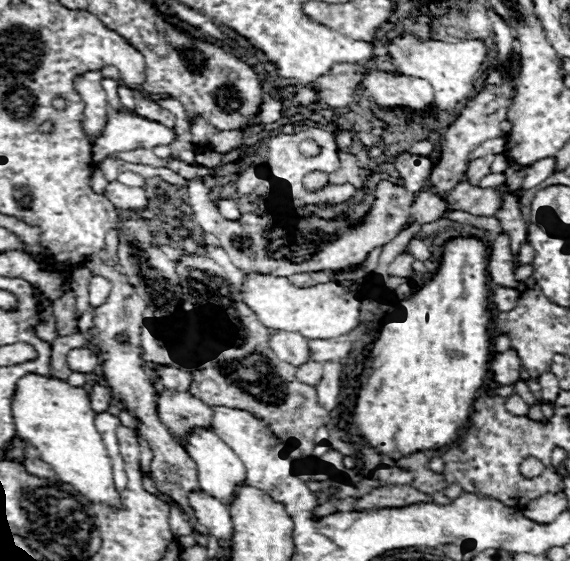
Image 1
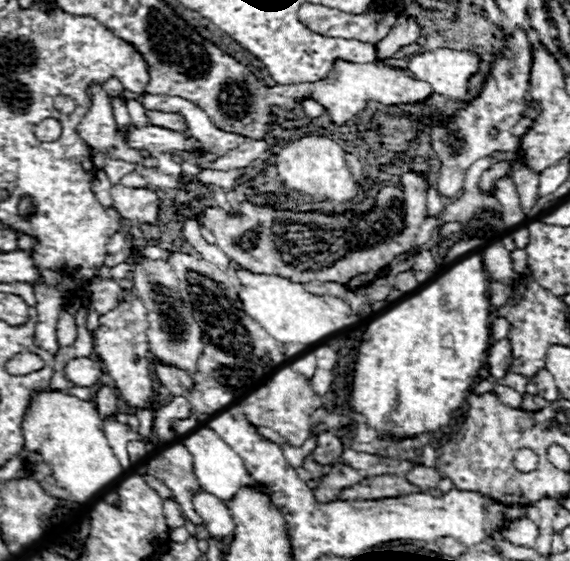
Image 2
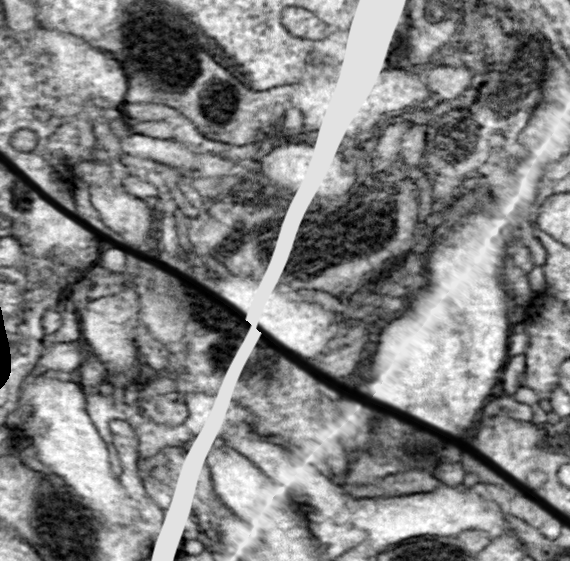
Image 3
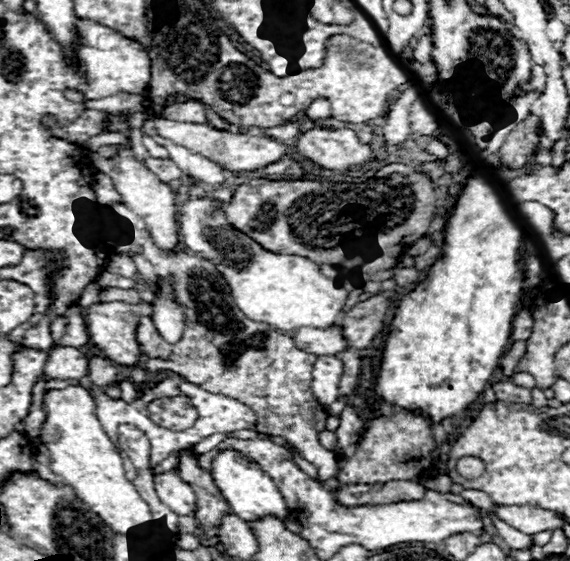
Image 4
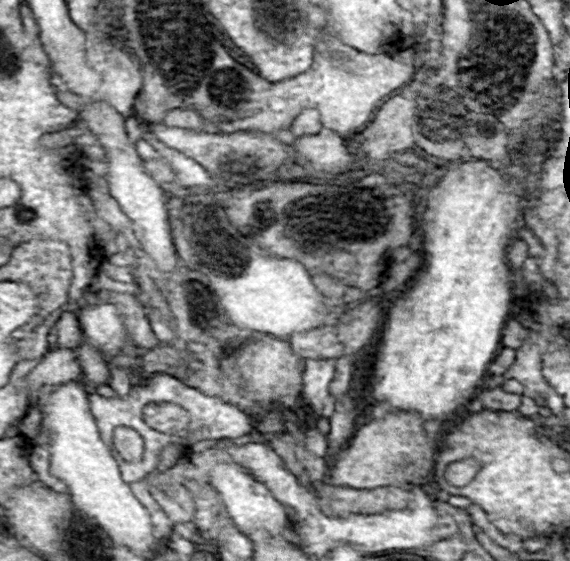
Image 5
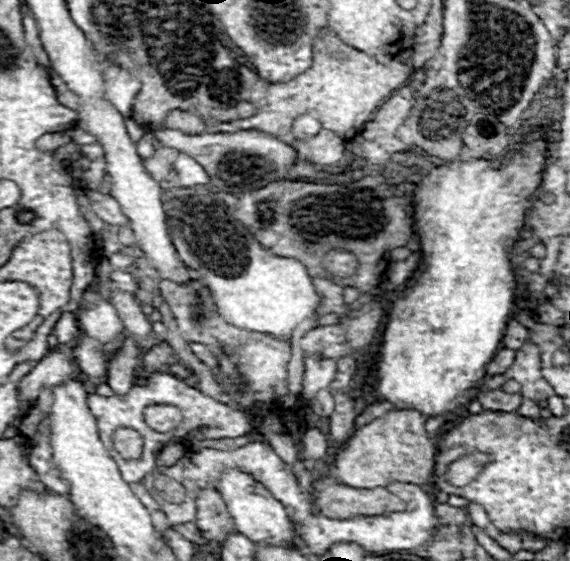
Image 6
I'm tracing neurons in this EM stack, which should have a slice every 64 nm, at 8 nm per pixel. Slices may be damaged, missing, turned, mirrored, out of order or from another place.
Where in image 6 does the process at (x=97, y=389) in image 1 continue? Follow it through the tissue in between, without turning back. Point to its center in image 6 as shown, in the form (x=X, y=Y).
(x=89, y=353)

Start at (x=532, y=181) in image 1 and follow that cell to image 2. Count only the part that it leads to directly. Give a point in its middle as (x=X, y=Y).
(x=553, y=178)

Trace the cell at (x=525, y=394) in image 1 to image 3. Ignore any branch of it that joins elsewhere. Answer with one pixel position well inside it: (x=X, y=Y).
(x=524, y=396)

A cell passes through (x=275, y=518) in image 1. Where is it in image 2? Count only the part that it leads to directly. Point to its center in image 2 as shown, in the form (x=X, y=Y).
(x=259, y=559)

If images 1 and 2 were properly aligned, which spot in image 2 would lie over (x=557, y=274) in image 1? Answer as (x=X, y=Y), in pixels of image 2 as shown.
(x=550, y=263)

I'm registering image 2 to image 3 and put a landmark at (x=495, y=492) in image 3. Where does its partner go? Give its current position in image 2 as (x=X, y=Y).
(x=467, y=499)

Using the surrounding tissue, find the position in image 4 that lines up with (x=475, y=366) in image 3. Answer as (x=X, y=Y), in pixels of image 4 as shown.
(x=477, y=351)

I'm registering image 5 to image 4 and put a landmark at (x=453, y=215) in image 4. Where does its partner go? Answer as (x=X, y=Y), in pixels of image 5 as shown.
(x=433, y=227)

